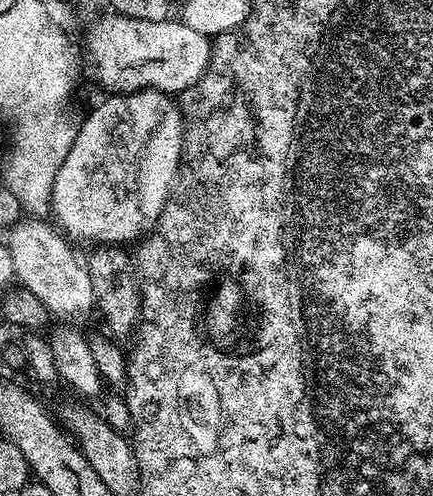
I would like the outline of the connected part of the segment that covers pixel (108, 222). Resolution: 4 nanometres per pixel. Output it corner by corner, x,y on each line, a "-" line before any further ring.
143,89
133,93
117,93
105,96
101,105
96,105
88,113
88,118
79,122
76,138
70,153
62,162
62,167
54,178
53,197
51,203
51,220
56,229
67,238
69,242
89,241
92,247
124,247
127,241
139,242
151,233
156,225
156,220
162,215
166,203
174,192
174,186
178,181
178,174
184,155
184,114
181,113
179,104
169,94
159,93
157,89

